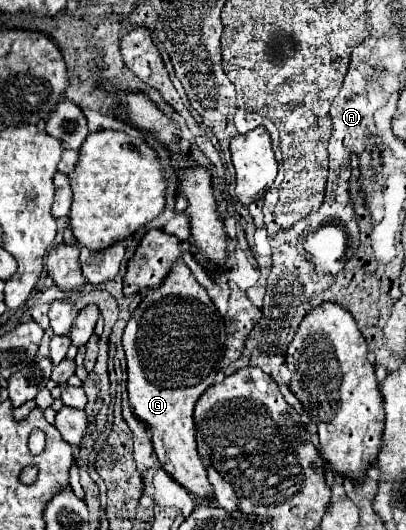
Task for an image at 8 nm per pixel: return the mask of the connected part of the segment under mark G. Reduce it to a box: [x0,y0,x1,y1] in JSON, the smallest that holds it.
[123,261,227,503]

